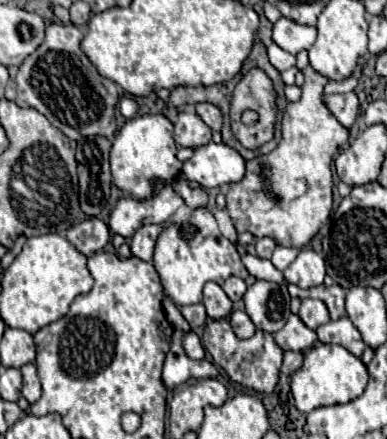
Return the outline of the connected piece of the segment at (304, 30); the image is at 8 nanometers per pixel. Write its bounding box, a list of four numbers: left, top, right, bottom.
[272,17,318,55]

